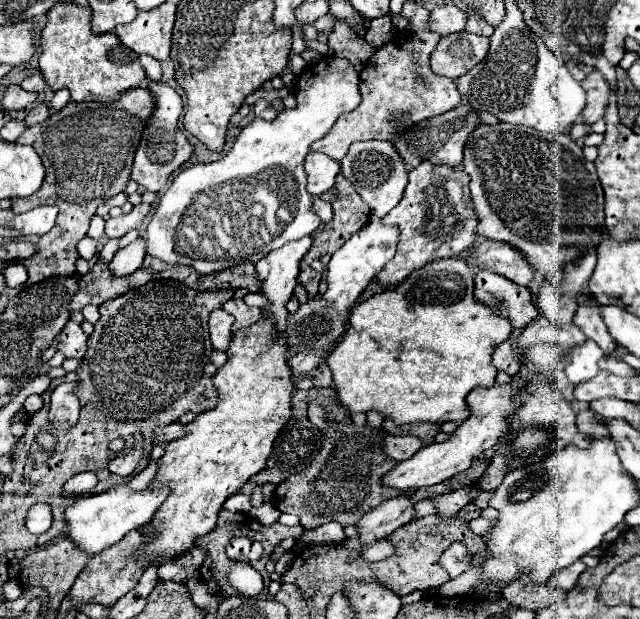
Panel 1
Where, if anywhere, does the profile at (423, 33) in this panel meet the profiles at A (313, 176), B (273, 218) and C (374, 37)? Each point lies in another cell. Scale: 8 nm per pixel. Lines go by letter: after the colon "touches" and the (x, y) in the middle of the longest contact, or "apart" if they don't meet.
A: touches (325, 155)
B: touches (341, 114)
C: touches (389, 42)

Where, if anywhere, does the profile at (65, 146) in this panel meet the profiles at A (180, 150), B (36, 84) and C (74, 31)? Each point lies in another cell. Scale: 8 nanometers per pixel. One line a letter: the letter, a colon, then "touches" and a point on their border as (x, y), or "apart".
A: touches (144, 127)
B: apart
C: touches (105, 102)

